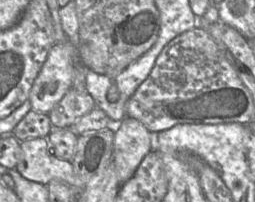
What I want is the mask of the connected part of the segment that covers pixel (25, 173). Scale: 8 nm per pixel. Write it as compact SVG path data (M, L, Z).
M46 137L20 142L16 169L27 180L48 185L52 181L75 186L75 174L70 161L56 158L50 151Z

